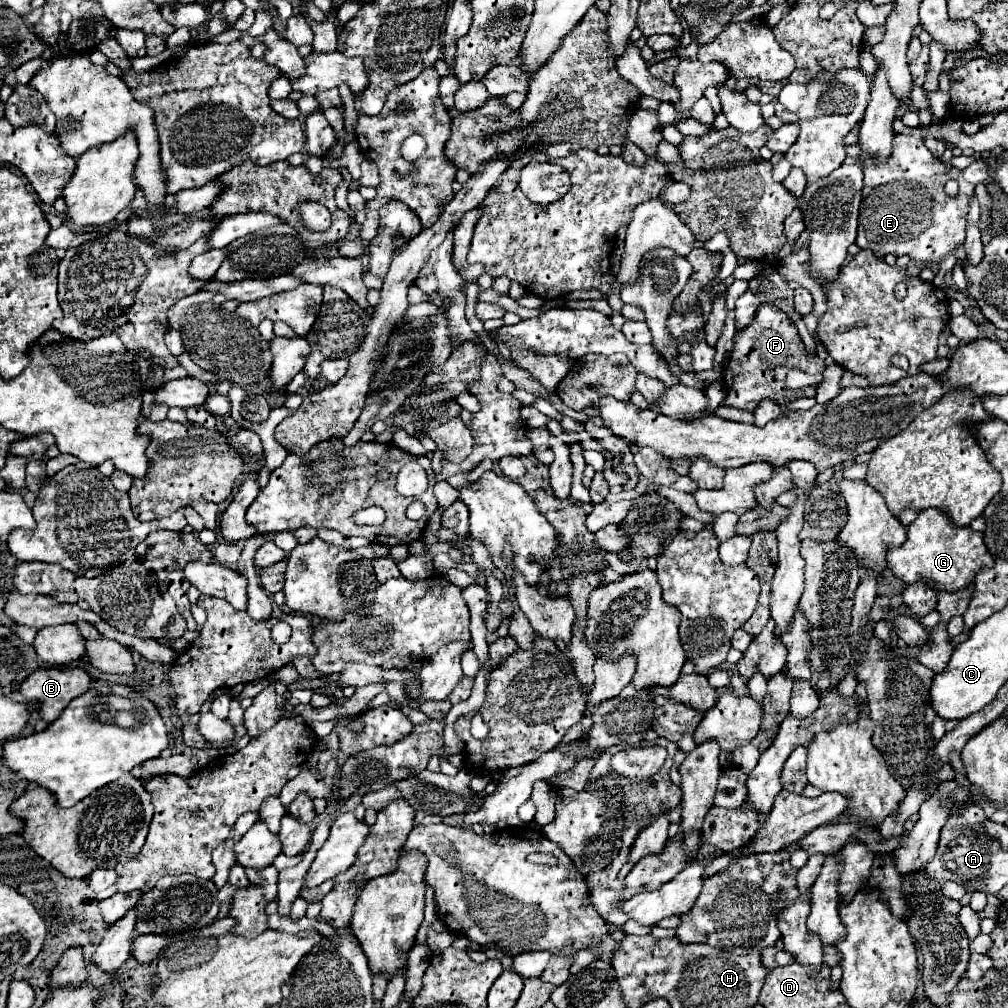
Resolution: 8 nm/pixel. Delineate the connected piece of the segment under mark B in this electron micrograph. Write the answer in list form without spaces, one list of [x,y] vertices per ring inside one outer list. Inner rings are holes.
[[[79,666],[39,668],[35,674],[31,674],[31,678],[25,678],[21,684],[21,694],[29,702],[35,702],[45,722],[53,722],[73,698],[91,688],[89,684],[89,674]]]

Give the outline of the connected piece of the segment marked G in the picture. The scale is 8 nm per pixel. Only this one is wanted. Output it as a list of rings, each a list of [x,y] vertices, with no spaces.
[[[927,508],[917,514],[917,518],[907,526],[907,540],[901,546],[887,550],[887,568],[901,578],[905,584],[927,582],[933,590],[955,592],[965,584],[971,584],[977,570],[983,566],[993,566],[993,558],[985,548],[983,534],[951,524],[947,514],[937,508]]]

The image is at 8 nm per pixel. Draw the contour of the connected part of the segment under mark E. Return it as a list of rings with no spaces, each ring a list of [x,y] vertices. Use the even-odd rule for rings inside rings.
[[[897,134],[893,152],[885,162],[873,164],[869,158],[861,164],[865,170],[865,186],[855,244],[873,250],[881,258],[887,254],[909,254],[919,262],[939,262],[953,252],[965,240],[965,216],[971,194],[977,182],[985,184],[989,180],[985,160],[975,160],[965,170],[947,168],[927,150],[921,136]],[[949,178],[959,182],[959,194],[955,198],[949,198],[943,188]]]

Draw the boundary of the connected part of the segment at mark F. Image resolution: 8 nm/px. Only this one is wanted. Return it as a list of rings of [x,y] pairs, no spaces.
[[[765,302],[759,306],[753,322],[747,328],[735,332],[731,360],[725,376],[727,398],[723,400],[723,404],[753,412],[757,404],[765,398],[775,400],[779,406],[787,406],[797,398],[815,396],[815,392],[785,392],[785,372],[789,368],[799,368],[807,374],[817,374],[823,372],[825,364],[817,356],[815,360],[809,358],[795,324],[777,306]]]

